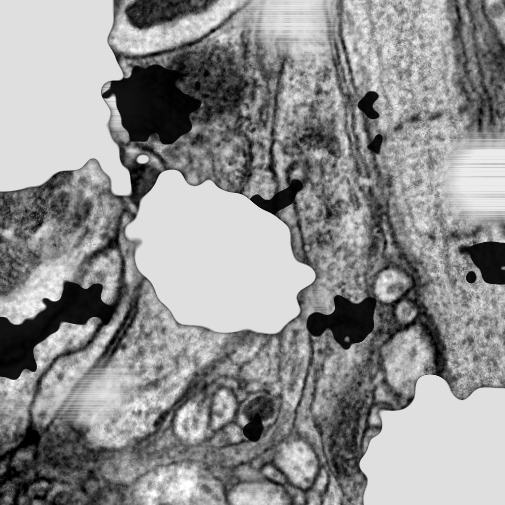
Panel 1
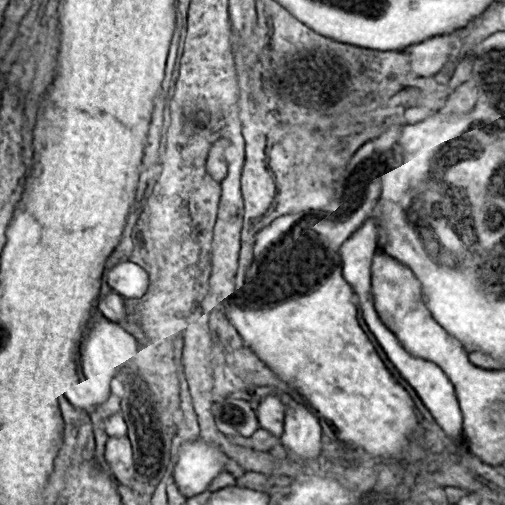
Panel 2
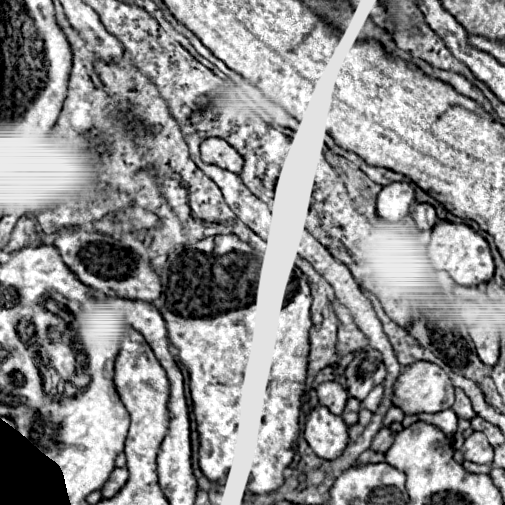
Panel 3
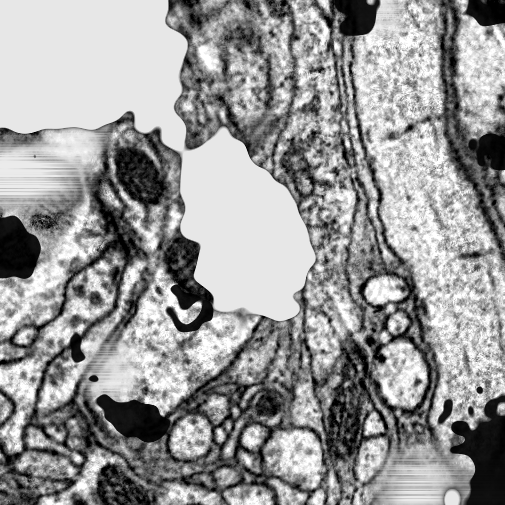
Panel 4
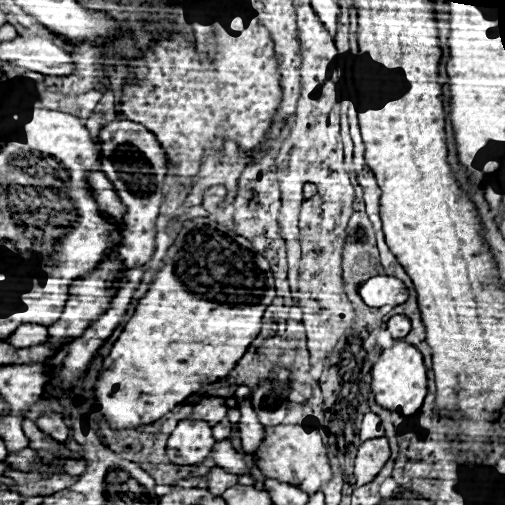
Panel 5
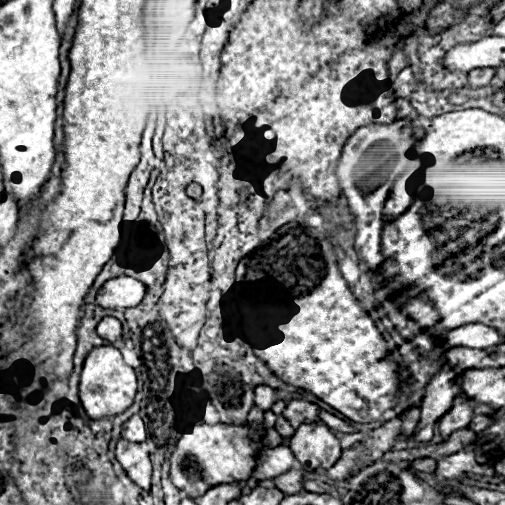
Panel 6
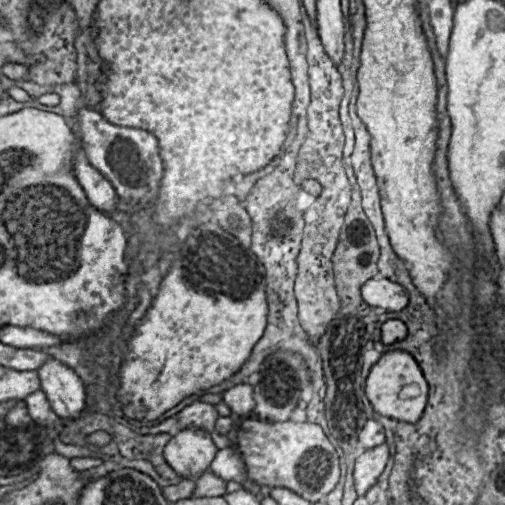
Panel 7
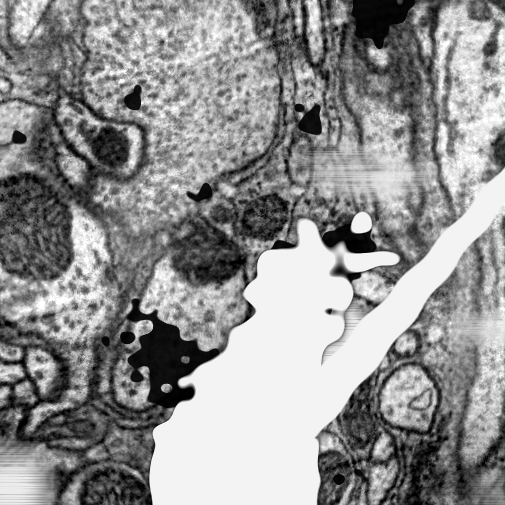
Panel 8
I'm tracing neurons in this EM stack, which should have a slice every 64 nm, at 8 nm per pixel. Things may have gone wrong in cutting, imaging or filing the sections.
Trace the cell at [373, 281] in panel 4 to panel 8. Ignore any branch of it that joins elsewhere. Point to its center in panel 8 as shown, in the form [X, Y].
[377, 289]

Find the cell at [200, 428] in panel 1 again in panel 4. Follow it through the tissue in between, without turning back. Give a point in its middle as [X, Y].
[192, 437]

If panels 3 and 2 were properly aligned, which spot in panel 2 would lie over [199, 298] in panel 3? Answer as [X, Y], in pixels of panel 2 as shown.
[301, 276]

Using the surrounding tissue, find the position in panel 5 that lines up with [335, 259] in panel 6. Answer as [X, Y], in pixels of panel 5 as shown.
[169, 259]

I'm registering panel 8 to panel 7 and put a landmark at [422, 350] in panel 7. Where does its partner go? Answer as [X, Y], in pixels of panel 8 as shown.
[434, 358]

